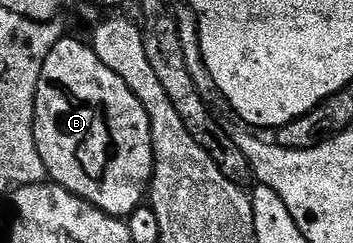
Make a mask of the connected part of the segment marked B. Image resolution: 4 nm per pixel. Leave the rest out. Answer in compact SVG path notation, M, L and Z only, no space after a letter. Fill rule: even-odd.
M63 36L55 44L55 48L51 48L51 52L43 64L43 72L39 76L39 84L37 85L37 95L33 105L33 135L35 136L35 148L43 160L48 177L58 186L67 188L75 196L87 200L103 212L120 219L133 213L134 209L146 201L153 181L153 141L151 140L149 117L143 104L135 96L135 92L131 92L131 88L119 76L115 76L115 72L111 72L111 68L107 68L107 64L103 64L103 60L99 60L99 56L88 41L80 42L77 38Z

